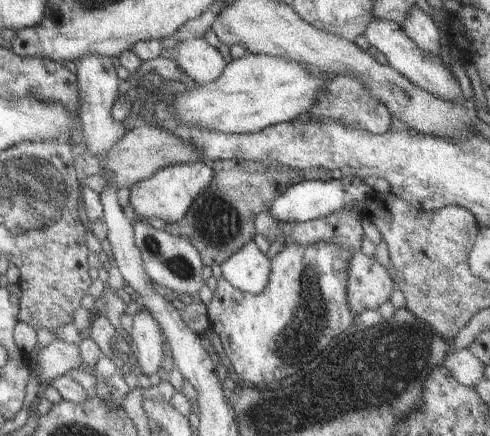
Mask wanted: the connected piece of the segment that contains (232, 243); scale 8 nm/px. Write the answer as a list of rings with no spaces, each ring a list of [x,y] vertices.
[[[215,160],[210,162],[213,180],[207,190],[193,200],[185,216],[176,223],[167,223],[166,231],[186,238],[199,251],[203,265],[223,264],[237,250],[254,240],[257,214],[269,210],[272,200],[281,196],[290,186],[303,181],[328,181],[337,178],[337,172],[326,168],[297,169],[271,162]]]

